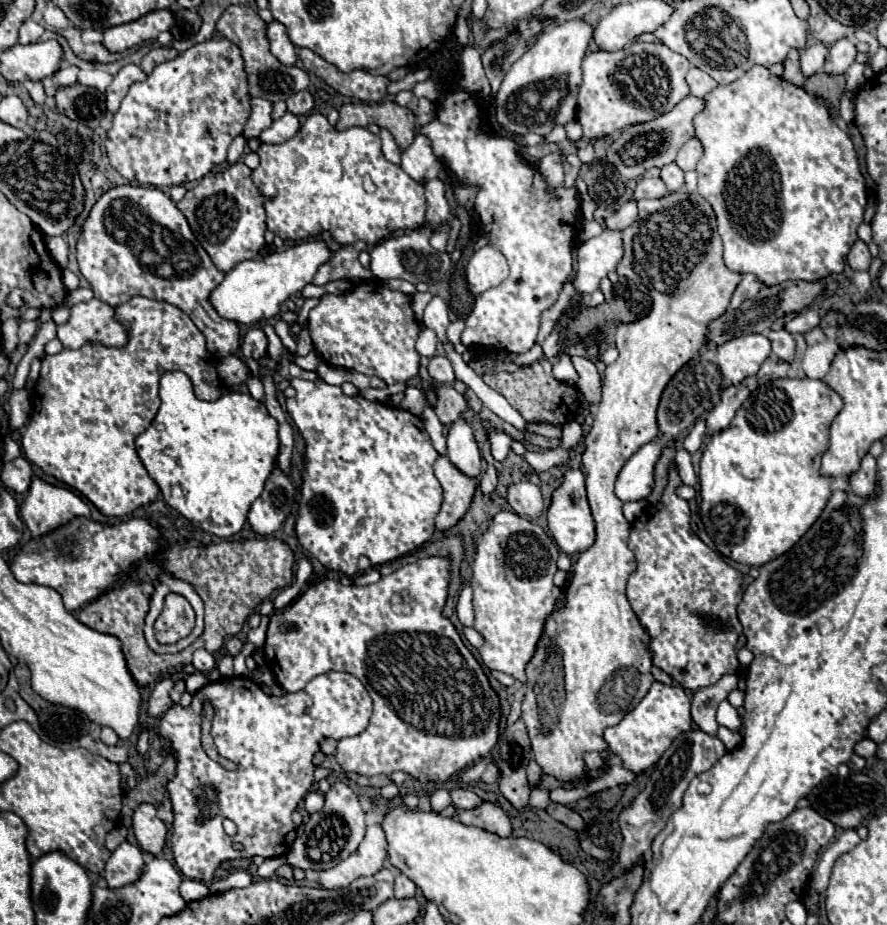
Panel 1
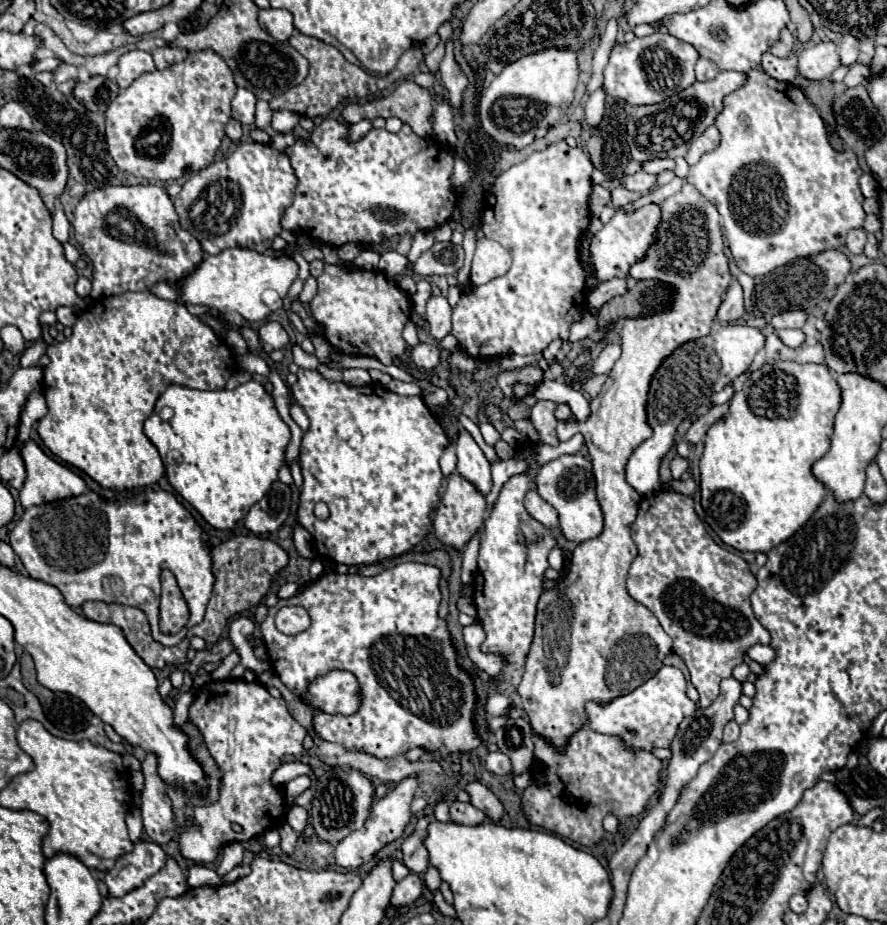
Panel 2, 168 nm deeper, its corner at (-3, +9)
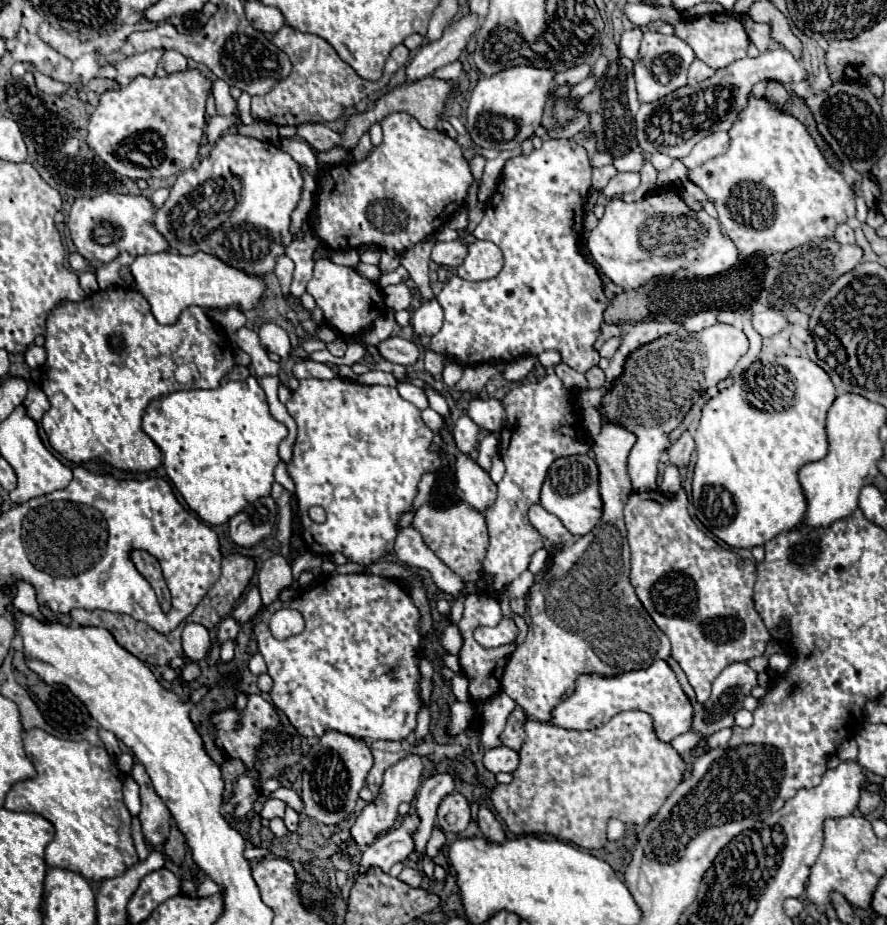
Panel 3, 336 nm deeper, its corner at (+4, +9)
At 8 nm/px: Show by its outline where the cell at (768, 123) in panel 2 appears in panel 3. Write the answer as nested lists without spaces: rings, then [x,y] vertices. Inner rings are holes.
[[[751,96],[749,106],[737,116],[729,136],[729,150],[723,156],[707,160],[695,170],[689,170],[689,180],[715,202],[721,226],[735,242],[741,258],[749,258],[753,254],[769,256],[773,252],[787,252],[809,244],[815,238],[829,238],[833,236],[837,224],[855,218],[853,188],[845,182],[843,174],[827,164],[807,128],[797,118],[777,110],[765,98],[757,100]]]

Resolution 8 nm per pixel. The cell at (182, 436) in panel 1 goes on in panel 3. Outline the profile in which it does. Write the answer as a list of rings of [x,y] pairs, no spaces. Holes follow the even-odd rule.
[[[255,376],[241,382],[227,382],[215,390],[179,390],[163,400],[153,400],[143,416],[143,430],[161,448],[167,476],[189,508],[211,526],[225,524],[247,504],[271,494],[273,470],[279,464],[277,446],[287,438],[287,428],[271,416],[265,392]]]

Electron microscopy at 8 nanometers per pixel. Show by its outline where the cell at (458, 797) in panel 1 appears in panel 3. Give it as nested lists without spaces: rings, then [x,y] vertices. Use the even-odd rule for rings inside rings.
[[[479,808],[479,828],[483,832],[483,838],[489,838],[489,842],[505,842],[503,826],[487,808]]]

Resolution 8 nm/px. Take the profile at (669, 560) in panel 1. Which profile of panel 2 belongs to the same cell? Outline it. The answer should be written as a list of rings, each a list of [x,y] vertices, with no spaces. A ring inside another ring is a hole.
[[[660,490],[642,500],[638,516],[632,524],[632,540],[638,546],[638,556],[634,558],[628,574],[628,594],[660,620],[662,628],[674,642],[674,654],[678,654],[690,670],[692,684],[700,694],[698,706],[708,708],[720,694],[720,682],[732,674],[736,664],[742,662],[744,652],[754,644],[770,642],[768,630],[762,628],[750,608],[750,594],[756,588],[756,578],[738,554],[718,546],[712,540],[694,512],[694,500],[672,490]]]

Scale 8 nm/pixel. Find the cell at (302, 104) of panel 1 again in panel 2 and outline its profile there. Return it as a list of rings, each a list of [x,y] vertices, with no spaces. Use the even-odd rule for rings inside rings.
[[[294,32],[290,36],[290,46],[294,46],[308,62],[310,62],[310,72],[308,72],[308,78],[298,84],[296,88],[284,92],[282,96],[276,96],[270,100],[270,108],[272,110],[292,110],[300,116],[306,116],[306,118],[316,118],[316,116],[326,116],[332,108],[336,108],[344,98],[366,98],[366,96],[372,96],[376,92],[382,92],[386,88],[390,88],[394,82],[414,74],[414,70],[418,70],[420,62],[424,60],[424,54],[420,48],[412,48],[412,50],[406,50],[396,68],[392,72],[388,72],[386,76],[374,76],[374,74],[368,74],[364,68],[356,66],[356,64],[350,64],[334,46],[318,40],[318,38],[310,38],[310,36],[304,36],[300,32]]]

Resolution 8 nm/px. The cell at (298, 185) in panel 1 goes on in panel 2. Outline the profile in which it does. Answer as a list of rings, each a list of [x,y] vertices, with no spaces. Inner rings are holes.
[[[324,118],[314,128],[312,136],[298,136],[284,154],[290,158],[298,186],[294,202],[284,210],[280,224],[294,234],[308,234],[318,242],[332,246],[342,246],[346,242],[372,246],[406,232],[414,234],[418,230],[434,230],[450,218],[456,204],[456,194],[448,180],[454,166],[450,148],[436,140],[432,142],[416,136],[406,124],[398,134],[390,134],[386,128],[372,128],[364,138],[352,142],[346,124],[340,124],[334,118]]]

